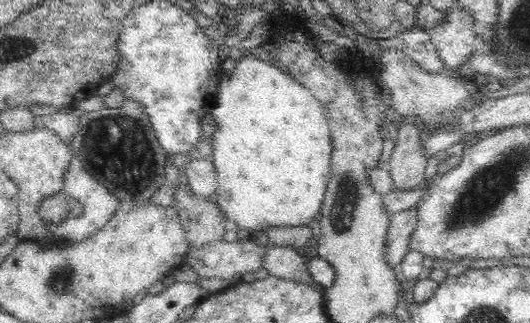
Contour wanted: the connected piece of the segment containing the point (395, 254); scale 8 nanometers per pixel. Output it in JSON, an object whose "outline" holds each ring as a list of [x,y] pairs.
{"outline":[[[416,208],[406,209],[391,214],[387,243],[385,245],[385,258],[391,268],[399,267],[403,258],[410,251],[411,234],[418,222]]]}

